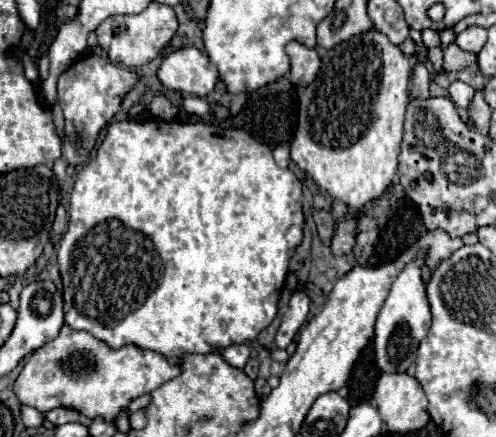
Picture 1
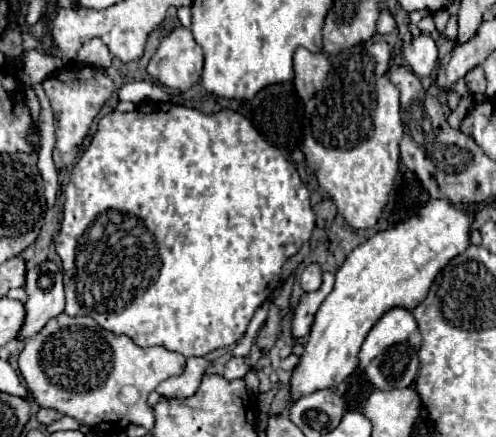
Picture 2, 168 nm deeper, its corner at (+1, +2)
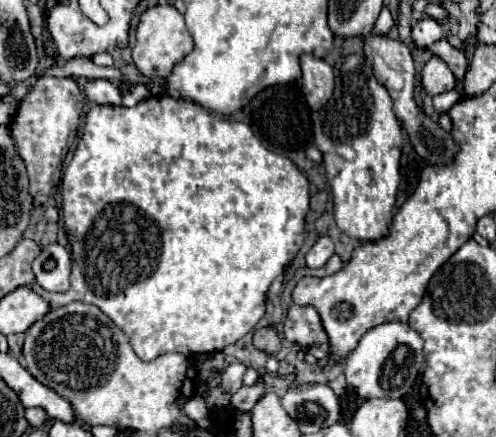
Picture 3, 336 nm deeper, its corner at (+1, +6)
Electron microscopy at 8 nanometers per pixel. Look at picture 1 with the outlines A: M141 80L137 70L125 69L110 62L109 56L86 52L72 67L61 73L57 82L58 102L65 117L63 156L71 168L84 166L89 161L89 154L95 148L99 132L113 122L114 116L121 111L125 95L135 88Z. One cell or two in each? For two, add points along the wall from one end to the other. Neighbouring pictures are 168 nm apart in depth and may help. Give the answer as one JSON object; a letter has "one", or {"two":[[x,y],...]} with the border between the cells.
{"A":"one"}

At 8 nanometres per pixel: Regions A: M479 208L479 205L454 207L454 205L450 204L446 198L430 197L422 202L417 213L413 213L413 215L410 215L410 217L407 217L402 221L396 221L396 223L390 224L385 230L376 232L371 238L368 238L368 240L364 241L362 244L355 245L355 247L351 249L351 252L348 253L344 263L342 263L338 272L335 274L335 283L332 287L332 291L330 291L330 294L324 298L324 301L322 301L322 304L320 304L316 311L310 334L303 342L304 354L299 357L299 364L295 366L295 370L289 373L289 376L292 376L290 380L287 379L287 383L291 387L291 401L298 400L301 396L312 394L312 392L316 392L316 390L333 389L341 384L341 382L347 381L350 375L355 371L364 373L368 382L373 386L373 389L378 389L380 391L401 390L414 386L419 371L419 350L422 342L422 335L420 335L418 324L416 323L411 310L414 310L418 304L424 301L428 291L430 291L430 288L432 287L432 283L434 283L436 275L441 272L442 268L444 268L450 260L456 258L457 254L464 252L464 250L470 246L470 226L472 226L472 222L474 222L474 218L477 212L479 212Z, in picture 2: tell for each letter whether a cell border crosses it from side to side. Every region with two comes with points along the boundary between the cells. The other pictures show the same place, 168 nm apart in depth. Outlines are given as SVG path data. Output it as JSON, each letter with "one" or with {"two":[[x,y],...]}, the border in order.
{"A":{"two":[[410,310],[405,307],[392,307],[367,332],[357,352],[357,370]]}}

